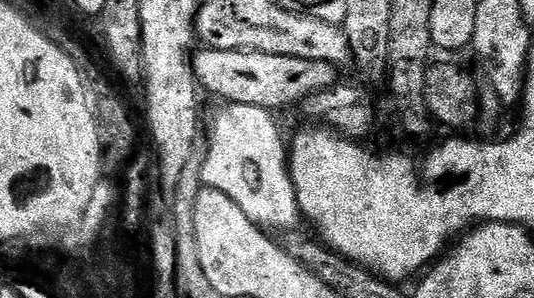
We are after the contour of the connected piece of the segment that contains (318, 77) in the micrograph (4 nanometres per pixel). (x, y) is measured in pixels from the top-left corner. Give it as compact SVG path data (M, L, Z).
M202 48L199 51L199 54L195 53L192 58L197 85L203 91L208 90L216 97L222 98L218 100L223 103L248 104L252 108L279 112L278 110L284 109L285 106L297 107L308 96L327 90L339 81L339 71L324 60L300 60L300 56L280 56L259 50L207 50Z

